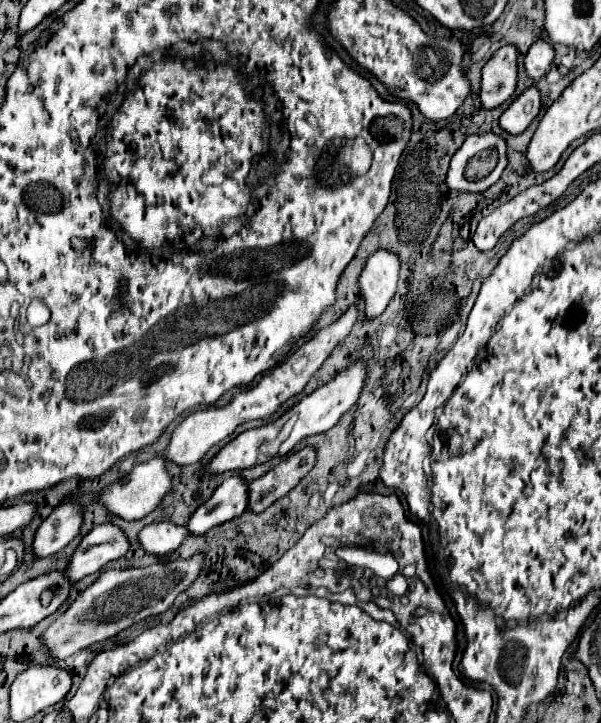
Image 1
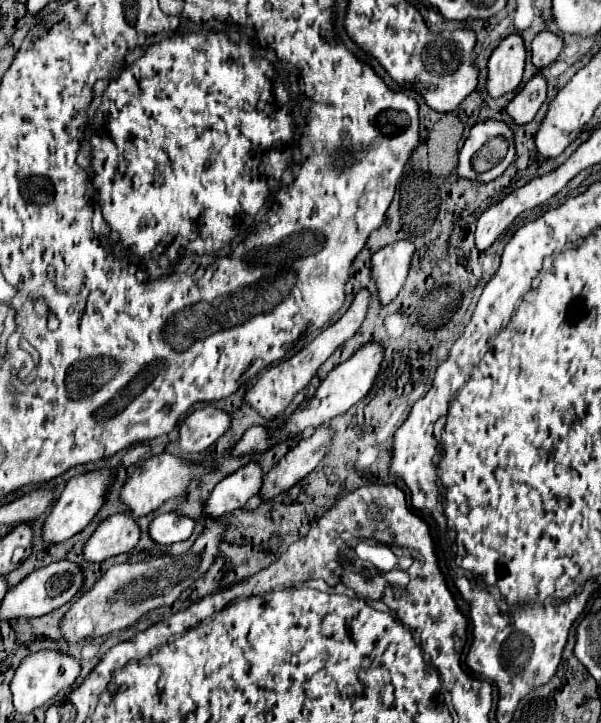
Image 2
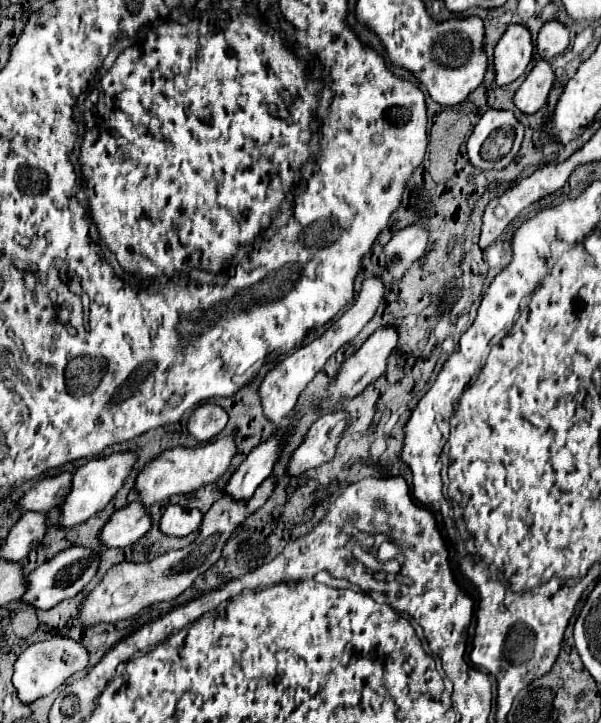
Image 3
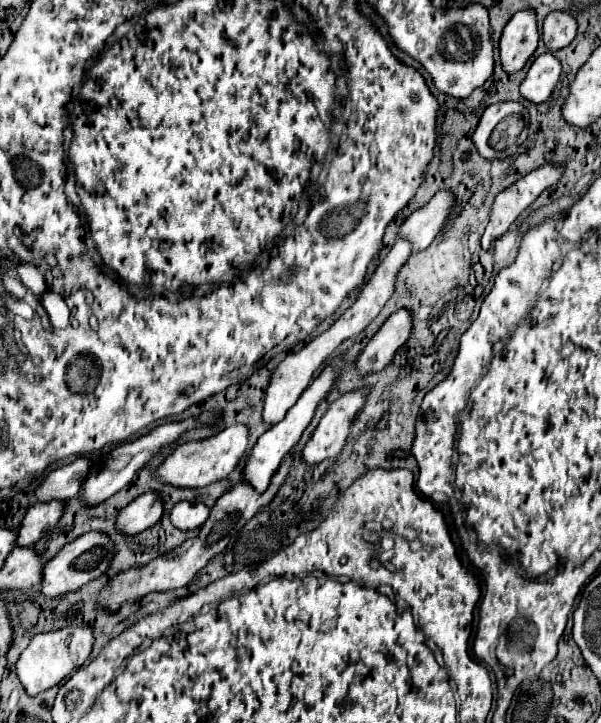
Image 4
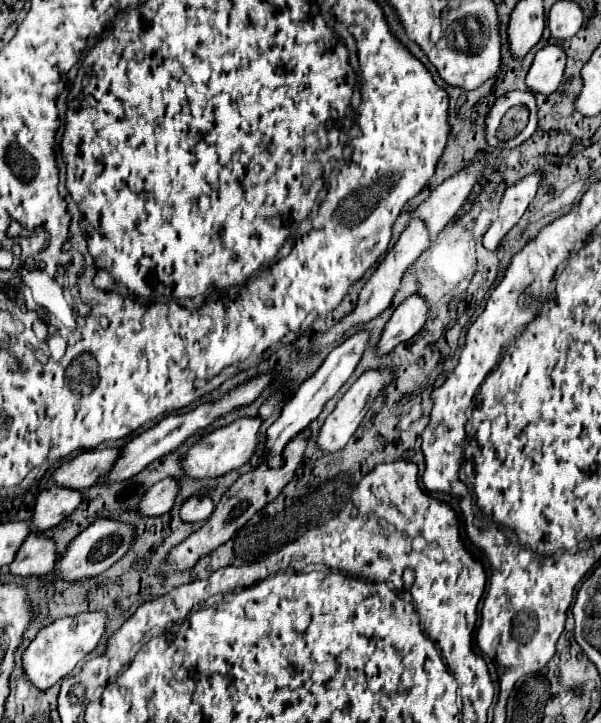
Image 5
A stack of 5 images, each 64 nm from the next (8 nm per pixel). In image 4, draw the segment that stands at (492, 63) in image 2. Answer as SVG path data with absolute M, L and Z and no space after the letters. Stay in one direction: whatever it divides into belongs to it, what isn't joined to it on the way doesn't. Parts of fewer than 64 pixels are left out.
M522 10L512 16L500 38L500 64L512 76L524 68L538 46L540 34L532 10Z

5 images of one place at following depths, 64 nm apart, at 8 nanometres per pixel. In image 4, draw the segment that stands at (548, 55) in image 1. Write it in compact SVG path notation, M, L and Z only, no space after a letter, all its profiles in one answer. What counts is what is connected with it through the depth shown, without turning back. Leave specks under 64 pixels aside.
M552 12L544 20L542 42L548 52L556 52L568 46L576 36L576 18L568 12Z

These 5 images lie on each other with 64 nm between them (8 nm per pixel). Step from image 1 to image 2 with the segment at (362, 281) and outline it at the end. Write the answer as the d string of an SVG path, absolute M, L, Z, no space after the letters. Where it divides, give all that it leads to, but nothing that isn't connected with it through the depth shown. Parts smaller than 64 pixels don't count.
M412 240L396 242L374 254L372 264L370 264L370 278L374 282L380 306L386 306L388 302L396 298L408 274L412 254L414 254Z

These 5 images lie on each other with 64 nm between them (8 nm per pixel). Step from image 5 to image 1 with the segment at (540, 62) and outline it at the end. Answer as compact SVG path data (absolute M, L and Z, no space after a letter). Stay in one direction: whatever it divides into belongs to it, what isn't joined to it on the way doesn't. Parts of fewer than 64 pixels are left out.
M536 86L528 88L526 92L522 92L508 110L504 110L504 114L500 116L500 132L508 134L508 136L520 136L530 122L536 118L536 114L540 112L540 96Z

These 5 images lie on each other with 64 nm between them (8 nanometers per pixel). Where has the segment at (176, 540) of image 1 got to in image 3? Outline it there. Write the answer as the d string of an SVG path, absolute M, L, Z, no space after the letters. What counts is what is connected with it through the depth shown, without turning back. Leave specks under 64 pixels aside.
M174 504L168 506L160 518L160 532L164 536L188 536L192 534L202 522L200 510L184 510L182 506Z

